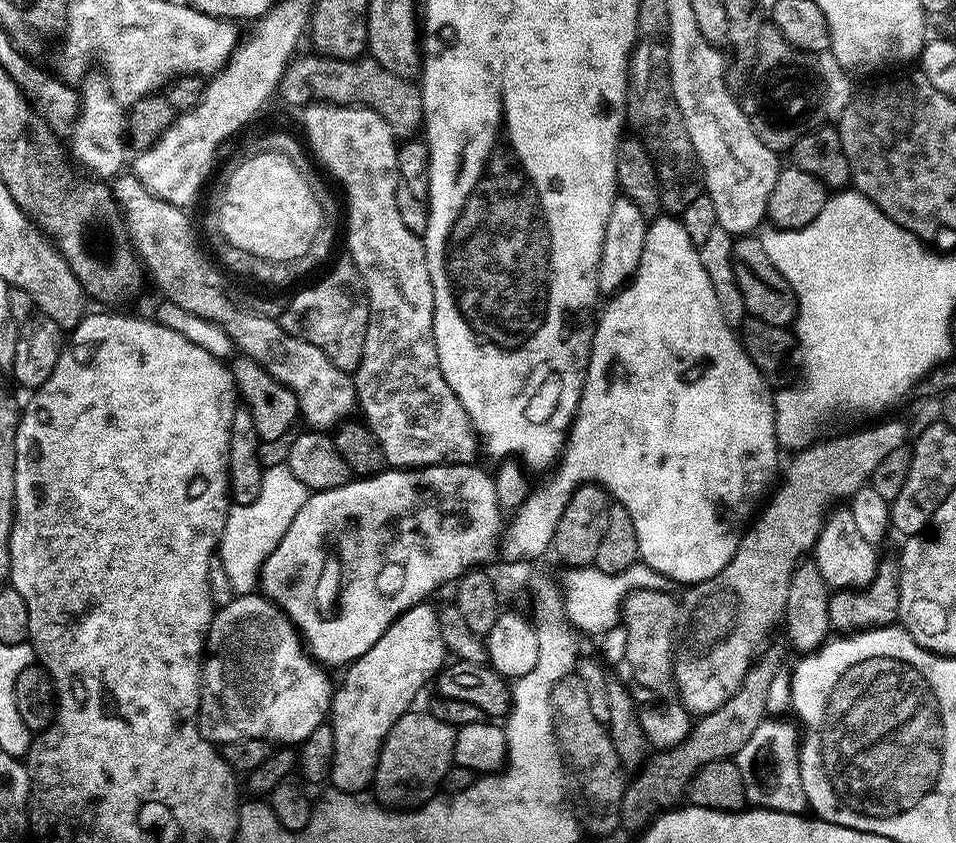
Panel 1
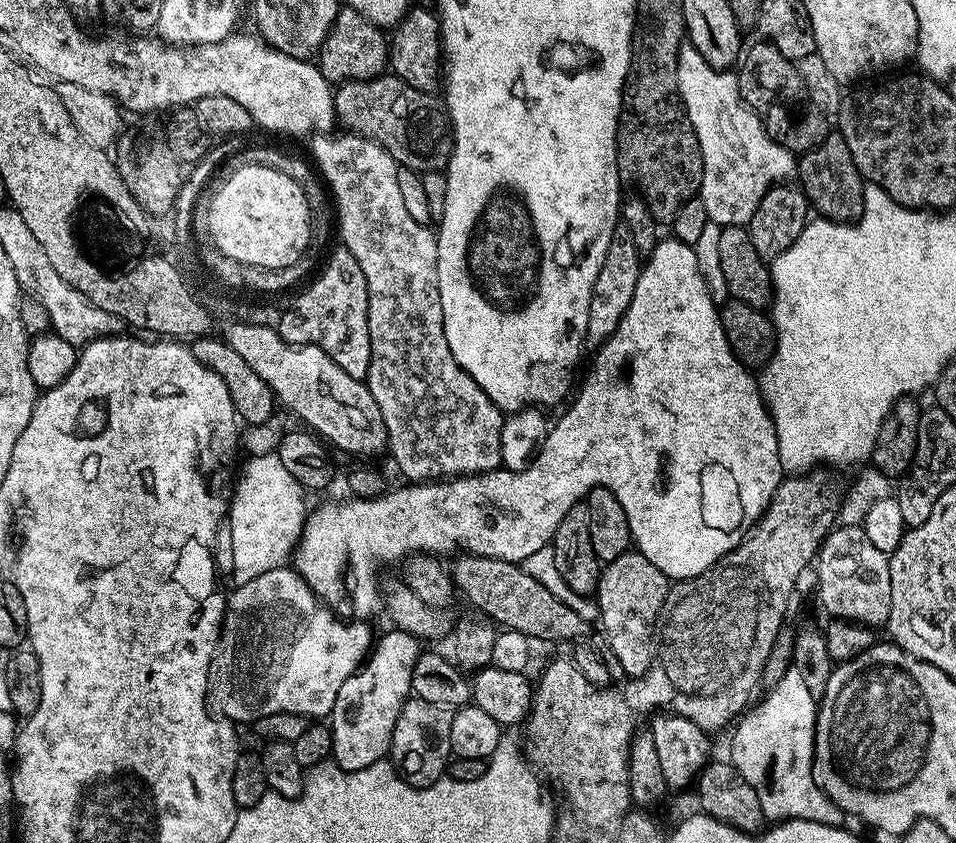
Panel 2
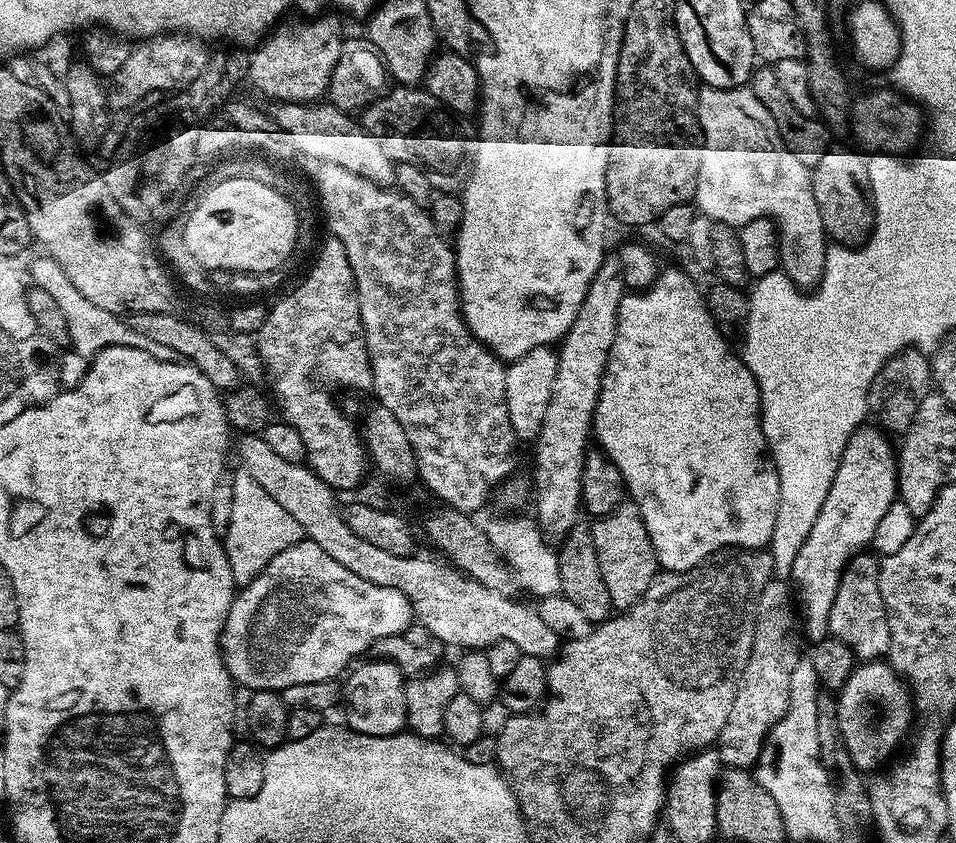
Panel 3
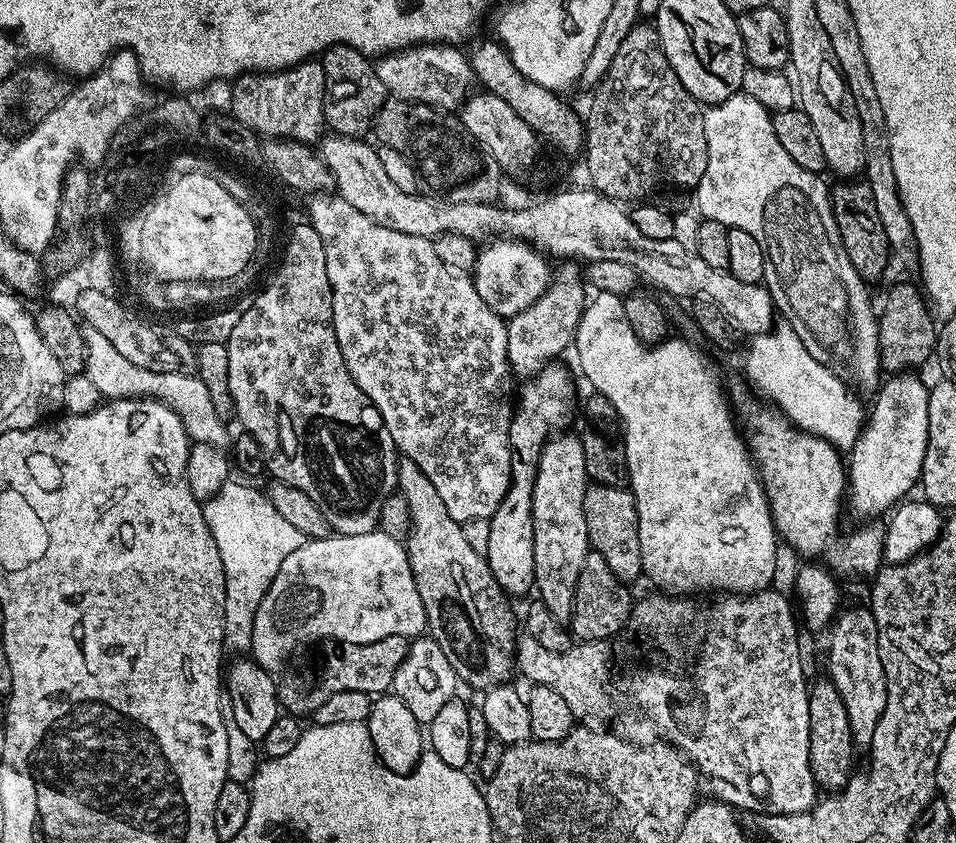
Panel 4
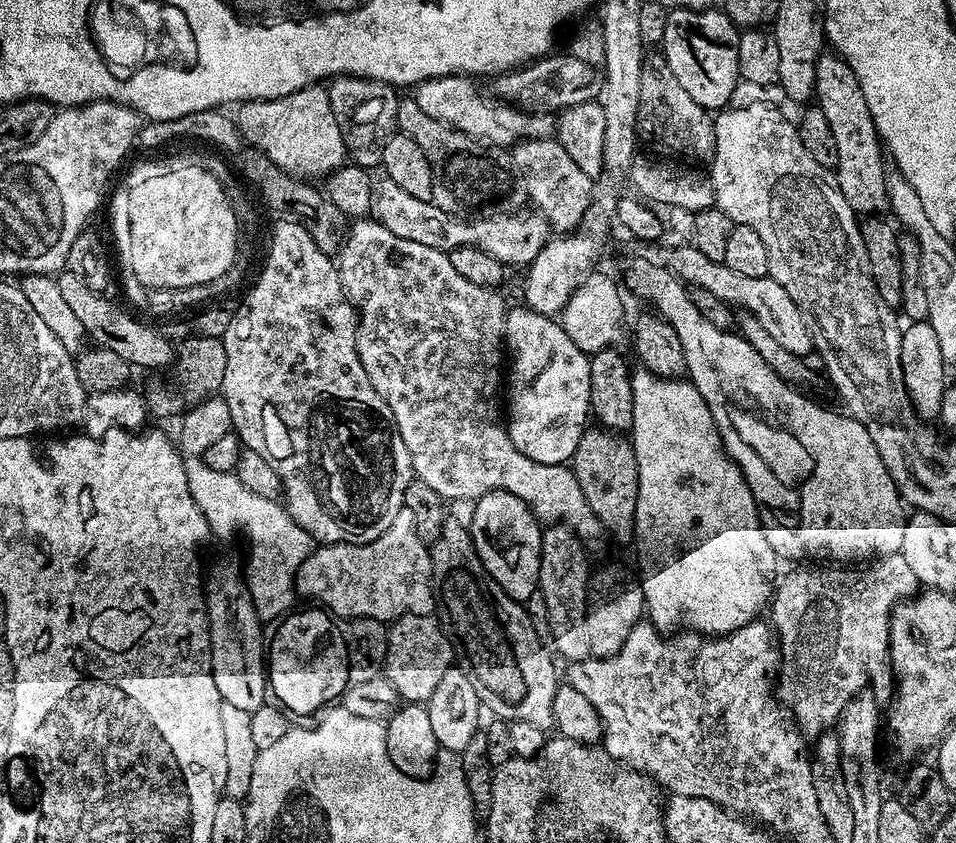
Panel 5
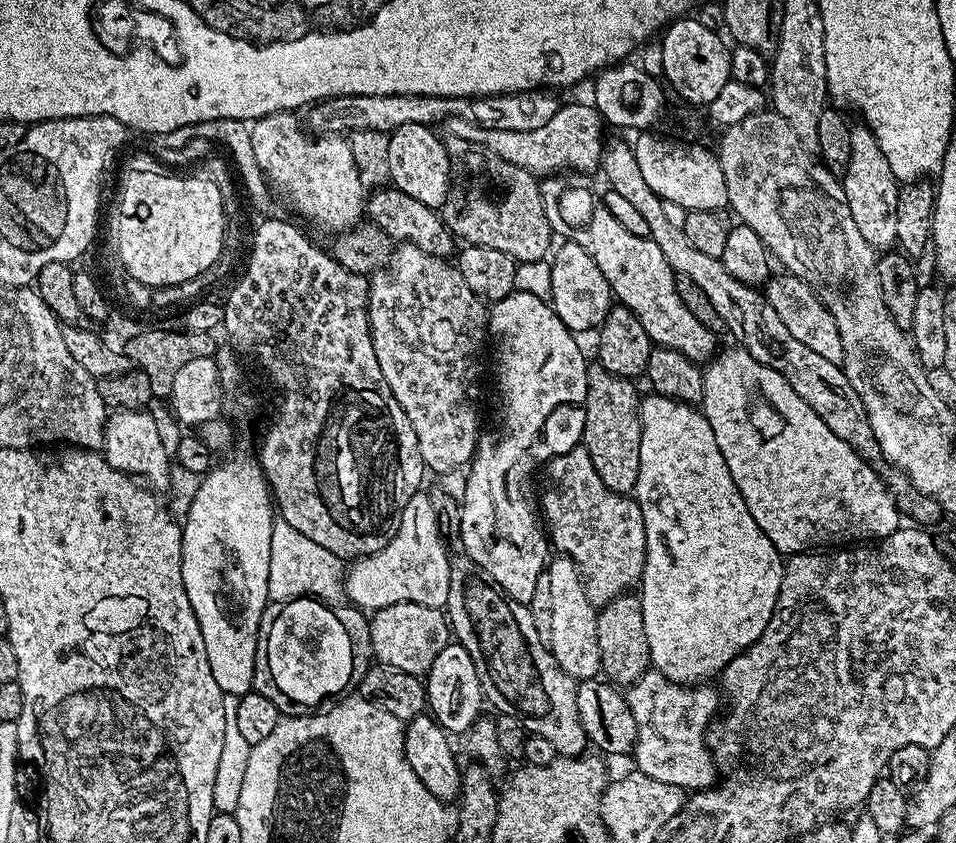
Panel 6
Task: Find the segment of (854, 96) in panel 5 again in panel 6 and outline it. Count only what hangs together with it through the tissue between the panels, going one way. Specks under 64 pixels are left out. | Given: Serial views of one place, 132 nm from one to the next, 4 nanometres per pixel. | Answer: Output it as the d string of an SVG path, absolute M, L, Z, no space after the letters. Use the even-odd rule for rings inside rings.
M863 122L853 123L850 127L850 166L846 166L842 177L844 201L850 206L850 218L858 225L862 238L877 254L893 251L897 247L898 238L898 194L901 185L896 179L894 170L890 170L890 162L886 162L886 154L882 154L882 146L878 146L878 138Z

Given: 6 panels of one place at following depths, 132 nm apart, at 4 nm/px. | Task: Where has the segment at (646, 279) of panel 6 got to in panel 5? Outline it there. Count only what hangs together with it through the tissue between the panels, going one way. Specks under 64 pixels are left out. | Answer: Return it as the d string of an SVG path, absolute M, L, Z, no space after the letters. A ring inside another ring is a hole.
M556 138L521 140L513 145L510 155L515 162L523 195L525 192L532 199L531 207L537 213L543 213L557 233L572 232L586 214L594 180L570 158ZM563 204L564 208L560 208Z

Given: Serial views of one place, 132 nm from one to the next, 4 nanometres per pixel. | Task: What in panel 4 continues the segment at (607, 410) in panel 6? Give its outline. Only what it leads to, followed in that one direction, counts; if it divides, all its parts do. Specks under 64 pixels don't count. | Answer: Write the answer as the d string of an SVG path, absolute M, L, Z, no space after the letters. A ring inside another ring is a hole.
M589 483L584 495L586 530L591 551L606 558L606 566L625 582L641 579L644 567L638 546L638 510L636 500L627 487L615 484Z

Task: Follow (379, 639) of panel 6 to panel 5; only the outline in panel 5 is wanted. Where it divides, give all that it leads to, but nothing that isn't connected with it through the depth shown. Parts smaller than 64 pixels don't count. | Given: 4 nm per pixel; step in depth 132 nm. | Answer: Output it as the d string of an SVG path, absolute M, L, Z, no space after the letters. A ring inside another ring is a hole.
M435 615L397 616L387 625L388 653L384 659L383 675L398 690L401 701L409 704L424 704L434 694L438 682L446 670L454 666L452 644L440 629Z

